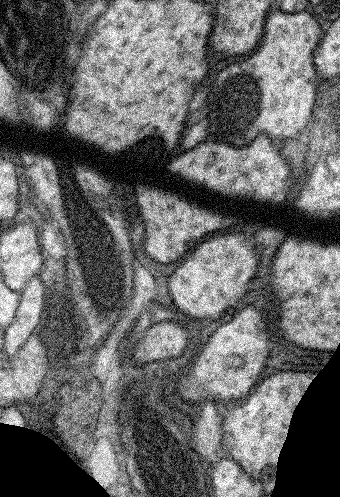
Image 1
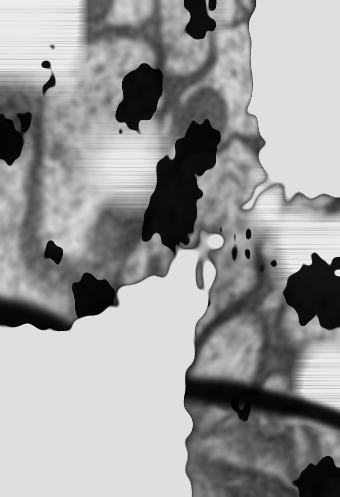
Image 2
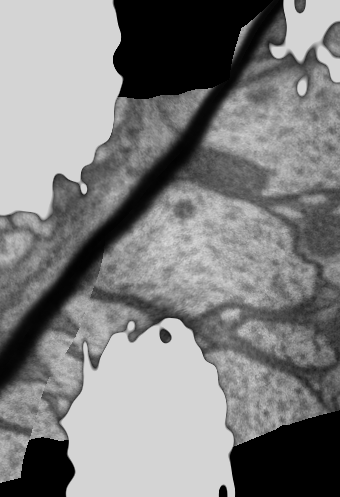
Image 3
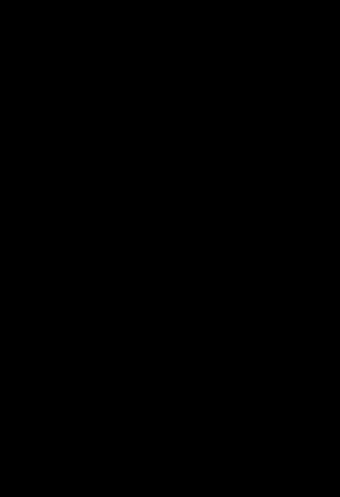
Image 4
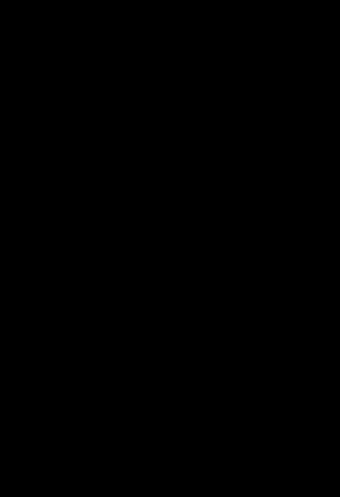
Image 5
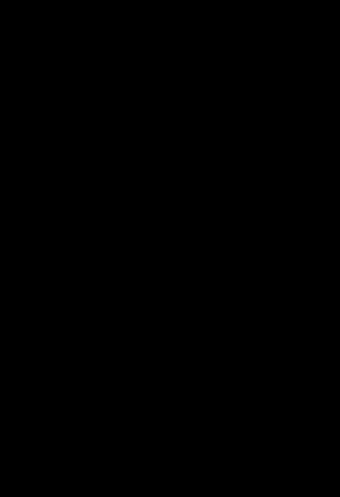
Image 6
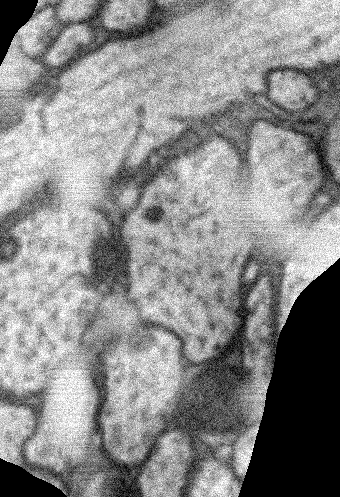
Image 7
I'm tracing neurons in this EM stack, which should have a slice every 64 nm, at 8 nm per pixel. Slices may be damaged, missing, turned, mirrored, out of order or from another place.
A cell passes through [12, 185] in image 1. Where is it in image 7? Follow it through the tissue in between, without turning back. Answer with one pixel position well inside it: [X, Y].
[67, 47]

